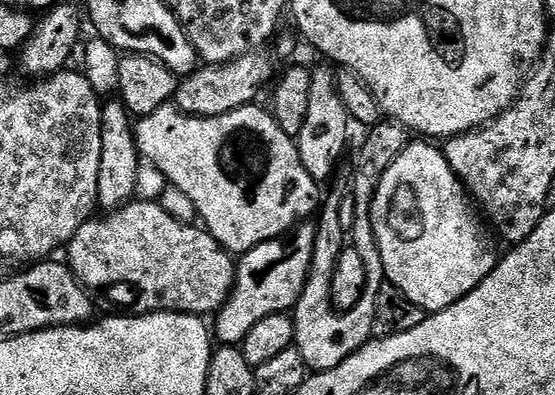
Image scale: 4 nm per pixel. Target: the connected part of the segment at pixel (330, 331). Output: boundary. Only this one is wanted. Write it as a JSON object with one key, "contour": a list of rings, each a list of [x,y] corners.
{"contour":[[[381,122],[367,129],[363,135],[364,141],[360,144],[360,153],[352,160],[352,188],[350,188],[350,194],[354,198],[354,226],[350,233],[350,239],[352,239],[350,240],[350,246],[354,250],[358,250],[358,255],[362,258],[362,266],[366,270],[366,286],[362,290],[362,298],[358,302],[358,306],[354,306],[348,312],[339,314],[332,304],[330,282],[334,278],[334,266],[338,266],[338,258],[344,253],[346,247],[346,241],[344,241],[346,240],[346,234],[342,230],[342,199],[337,195],[330,197],[325,204],[323,201],[322,207],[319,209],[318,217],[320,216],[320,220],[315,221],[314,254],[310,262],[306,286],[298,298],[296,307],[291,309],[290,312],[292,325],[294,326],[294,346],[298,350],[298,354],[302,354],[302,362],[306,362],[309,373],[312,374],[334,370],[334,366],[342,366],[342,362],[346,362],[346,358],[350,358],[350,354],[354,354],[363,344],[373,339],[374,302],[378,298],[378,290],[382,290],[382,286],[386,283],[384,267],[382,266],[382,254],[378,250],[378,238],[374,238],[372,203],[374,202],[374,194],[382,182],[382,174],[386,174],[386,170],[390,170],[394,158],[398,158],[398,154],[402,154],[402,150],[408,148],[410,133],[408,129],[395,122]]]}

